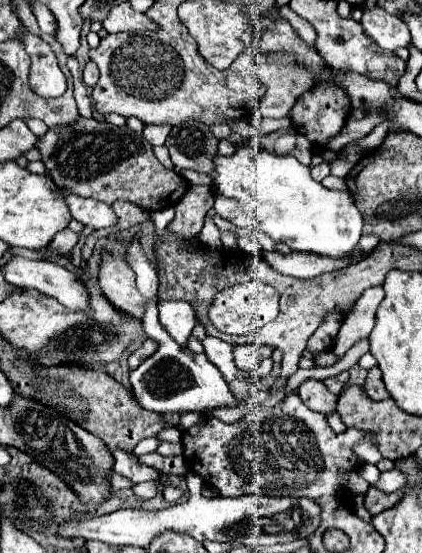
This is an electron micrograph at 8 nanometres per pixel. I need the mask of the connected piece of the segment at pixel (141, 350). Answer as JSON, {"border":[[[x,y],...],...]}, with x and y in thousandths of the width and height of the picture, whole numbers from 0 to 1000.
{"border":[[[346,613],[313,642],[308,642],[308,649],[303,649],[303,660],[308,660],[308,667],[318,671],[341,649],[351,649],[365,635],[370,635],[370,627],[374,627],[374,620],[370,617],[360,617],[360,613]]]}

